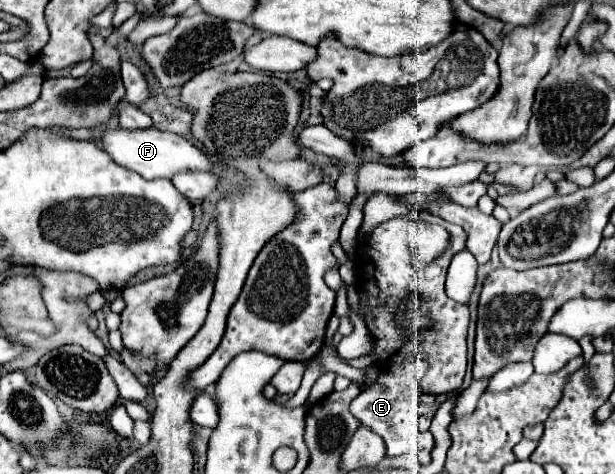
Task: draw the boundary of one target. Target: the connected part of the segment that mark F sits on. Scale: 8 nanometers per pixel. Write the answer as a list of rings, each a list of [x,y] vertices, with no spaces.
[[[155,127],[139,131],[125,131],[125,129],[105,131],[105,135],[101,137],[101,147],[115,159],[115,163],[137,171],[145,179],[173,179],[181,171],[215,173],[215,167],[209,161],[209,157],[201,149],[197,149],[189,139]]]

